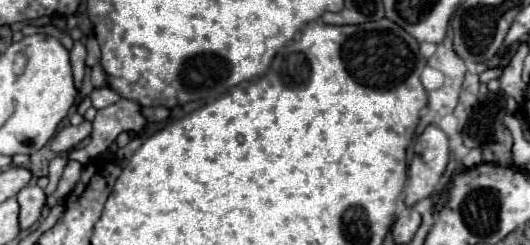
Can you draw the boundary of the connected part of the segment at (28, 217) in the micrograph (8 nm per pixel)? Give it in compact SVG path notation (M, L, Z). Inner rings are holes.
M28 185L28 187L18 191L16 201L20 205L20 217L18 217L20 219L20 229L30 229L42 213L46 195L38 185Z

